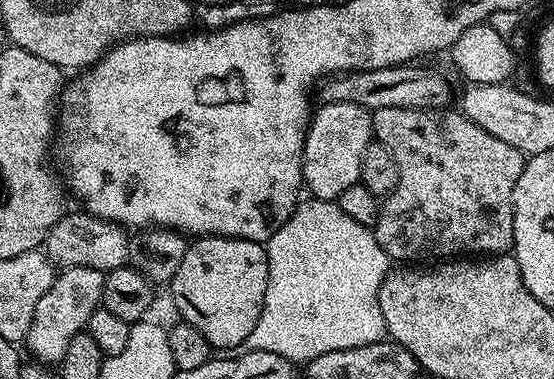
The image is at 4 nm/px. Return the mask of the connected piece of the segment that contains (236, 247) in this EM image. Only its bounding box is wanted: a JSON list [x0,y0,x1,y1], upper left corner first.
[169,236,269,352]

